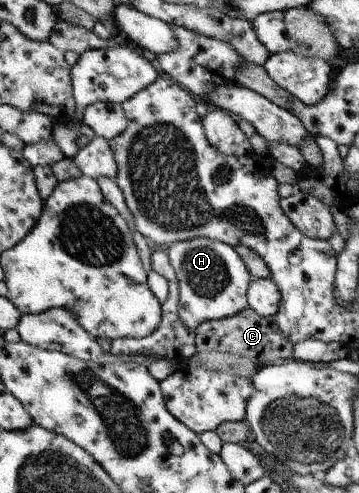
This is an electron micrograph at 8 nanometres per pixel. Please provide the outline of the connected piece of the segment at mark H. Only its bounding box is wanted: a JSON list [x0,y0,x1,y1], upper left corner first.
[166,237,253,330]

